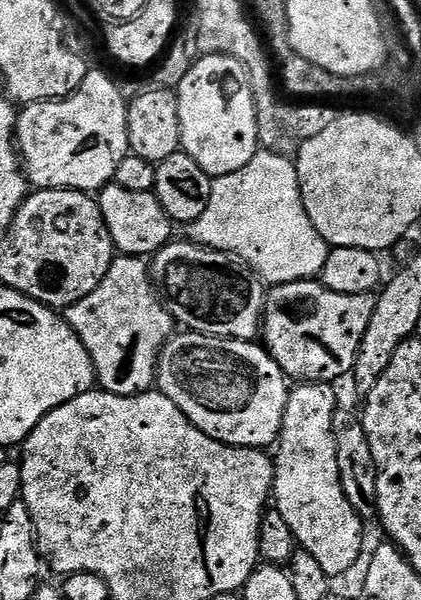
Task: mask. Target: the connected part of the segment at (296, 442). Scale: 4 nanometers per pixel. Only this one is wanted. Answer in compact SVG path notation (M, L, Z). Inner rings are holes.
M300 383L291 388L284 428L280 430L274 451L276 475L271 493L274 509L282 513L282 521L290 525L297 544L318 560L329 577L346 574L359 561L360 554L361 559L365 554L366 523L354 505L346 501L338 473L338 449L334 445L336 389L331 383Z

